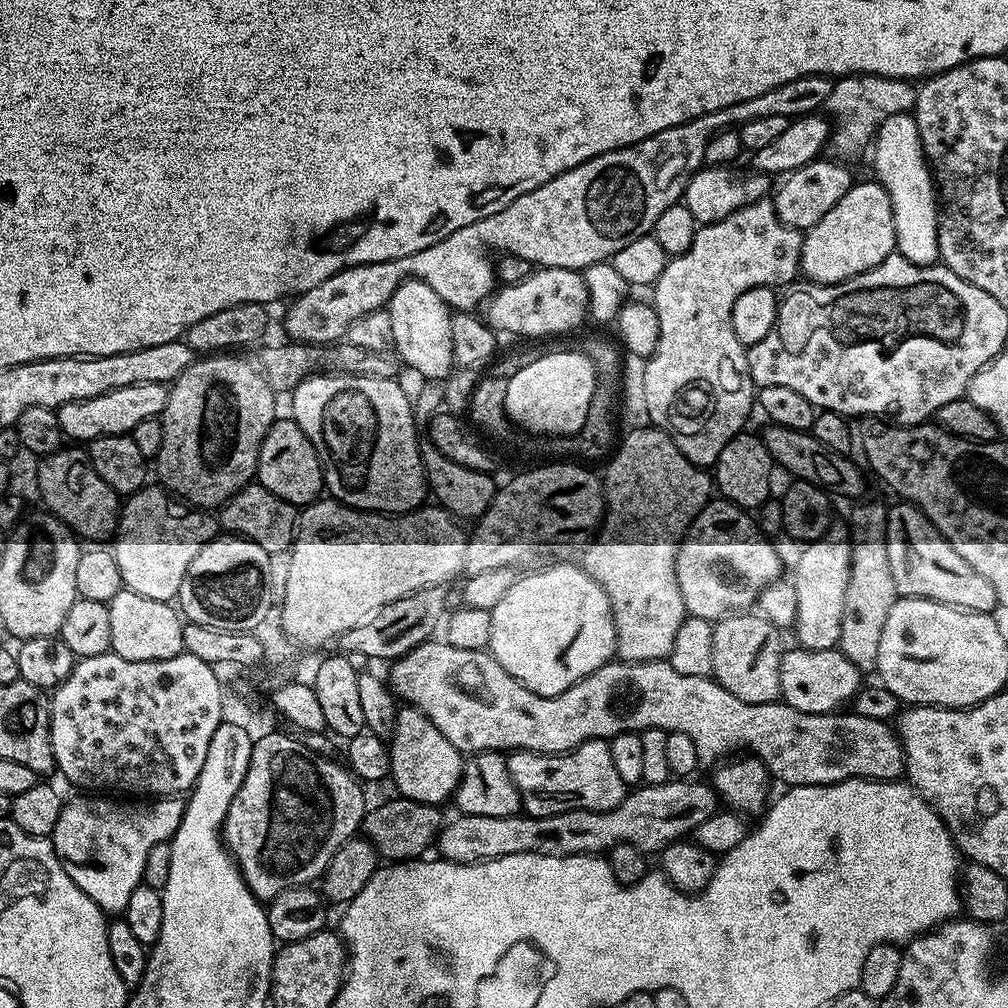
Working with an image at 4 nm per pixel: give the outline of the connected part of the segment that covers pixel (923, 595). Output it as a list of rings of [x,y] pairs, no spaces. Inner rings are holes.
[[[907,502],[891,505],[886,539],[890,571],[894,573],[894,586],[901,597],[937,600],[940,604],[953,604],[973,612],[991,613],[997,607],[994,586],[990,586],[990,582],[986,582],[954,546],[950,546],[919,508]]]

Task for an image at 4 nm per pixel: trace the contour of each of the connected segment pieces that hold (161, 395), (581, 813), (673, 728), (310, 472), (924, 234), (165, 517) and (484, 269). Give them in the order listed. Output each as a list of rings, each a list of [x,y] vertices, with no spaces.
[[[146,382],[98,394],[98,398],[86,398],[82,402],[66,402],[56,409],[58,426],[72,442],[80,442],[76,440],[91,442],[103,436],[126,436],[132,433],[138,422],[155,420],[163,413],[168,401],[168,390],[167,384]]]
[[[673,778],[664,784],[644,784],[635,790],[629,791],[624,801],[614,810],[595,812],[594,810],[566,810],[553,816],[530,816],[517,814],[490,818],[482,814],[466,816],[456,814],[452,821],[445,823],[436,837],[435,847],[440,848],[439,855],[454,864],[479,864],[481,860],[497,860],[510,854],[542,854],[543,856],[591,856],[607,853],[609,848],[619,844],[638,846],[646,854],[659,853],[667,844],[676,840],[685,839],[695,833],[706,818],[710,818],[718,810],[716,789],[711,783],[699,784],[696,778]]]
[[[427,642],[420,644],[400,659],[397,659],[395,663],[391,665],[393,668],[390,687],[393,693],[395,693],[405,705],[422,710],[422,714],[426,714],[426,718],[430,718],[430,722],[434,722],[434,726],[438,726],[438,730],[442,730],[442,734],[446,734],[448,741],[462,754],[475,754],[477,752],[499,752],[501,754],[507,754],[513,750],[559,754],[561,752],[570,752],[588,740],[608,740],[615,736],[617,732],[641,733],[647,728],[661,728],[663,732],[666,733],[681,732],[682,734],[686,734],[686,738],[690,738],[690,742],[694,742],[694,750],[698,750],[698,758],[700,759],[701,765],[715,765],[717,762],[723,761],[725,758],[731,757],[733,754],[743,750],[745,753],[759,758],[760,761],[768,767],[769,773],[771,773],[775,779],[777,776],[777,778],[784,783],[784,786],[815,788],[817,786],[837,784],[843,780],[891,780],[896,782],[905,775],[904,747],[900,744],[900,738],[896,734],[895,727],[893,727],[891,723],[883,720],[862,718],[858,713],[851,710],[837,710],[834,712],[814,714],[813,712],[794,710],[789,704],[783,702],[777,702],[775,704],[751,704],[750,702],[742,702],[742,698],[734,698],[734,694],[730,694],[730,690],[726,690],[716,680],[713,680],[711,676],[690,678],[686,674],[678,674],[678,670],[674,670],[674,666],[670,666],[667,659],[643,660],[637,664],[629,664],[626,660],[616,658],[607,664],[603,664],[598,670],[594,670],[594,674],[590,674],[586,678],[582,678],[574,686],[570,686],[570,690],[562,690],[562,694],[558,694],[557,696],[539,696],[531,692],[525,684],[514,679],[514,677],[493,658],[491,651],[485,650],[479,652],[478,650],[462,650],[458,646],[447,642],[439,642],[440,644],[434,643],[435,642]]]
[[[277,418],[270,426],[260,447],[256,476],[263,488],[293,506],[307,506],[313,503],[325,487],[324,470],[320,466],[318,454],[310,438],[306,438],[304,431],[291,418]]]
[[[895,112],[887,116],[876,129],[870,144],[871,152],[875,179],[884,187],[886,194],[890,194],[890,206],[894,210],[896,252],[918,266],[937,263],[940,260],[940,206],[936,182],[932,178],[931,168],[928,167],[928,159],[924,156],[915,115],[912,112]]]
[[[145,486],[140,491],[131,493],[123,501],[118,531],[114,536],[114,541],[116,540],[114,555],[118,562],[118,570],[124,579],[124,588],[127,591],[137,592],[146,598],[172,602],[180,595],[180,583],[186,570],[190,570],[190,562],[194,562],[194,558],[198,558],[202,546],[217,535],[218,520],[215,515],[204,510],[180,512],[181,501],[169,495],[163,487],[155,487]]]
[[[810,74],[802,78],[794,78],[794,82],[782,82],[782,86],[774,86],[774,90],[766,90],[766,94],[758,94],[758,98],[750,98],[738,102],[734,106],[726,106],[717,112],[687,120],[673,128],[662,130],[650,138],[625,148],[616,148],[613,152],[603,152],[569,172],[558,174],[550,182],[514,198],[510,206],[498,210],[498,214],[490,214],[470,226],[462,226],[462,230],[454,230],[450,238],[442,238],[442,242],[434,242],[434,246],[426,246],[426,250],[418,250],[414,254],[406,254],[406,258],[394,258],[386,262],[359,264],[353,268],[344,268],[336,272],[326,282],[314,286],[310,290],[299,293],[291,301],[288,313],[284,316],[284,332],[289,341],[298,344],[319,344],[331,346],[343,341],[348,335],[350,326],[358,322],[358,318],[366,318],[379,308],[387,309],[394,290],[407,280],[424,280],[438,298],[448,304],[449,309],[457,312],[472,312],[483,305],[491,297],[497,287],[498,279],[494,267],[492,252],[505,256],[517,256],[525,259],[533,266],[541,268],[574,268],[583,270],[592,264],[603,264],[611,261],[622,246],[634,242],[636,236],[646,236],[658,222],[662,210],[681,203],[688,180],[704,164],[706,146],[710,138],[717,132],[739,126],[754,118],[786,118],[795,120],[797,116],[810,116],[819,113],[827,105],[833,81],[827,76]]]

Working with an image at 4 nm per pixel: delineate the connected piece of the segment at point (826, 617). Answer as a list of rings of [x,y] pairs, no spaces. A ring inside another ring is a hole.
[[[835,534],[823,536],[821,540],[805,543],[796,560],[796,573],[790,576],[794,594],[798,596],[798,610],[794,633],[795,643],[810,650],[835,648],[842,634],[842,602],[846,598],[846,586],[850,578],[852,546]]]

